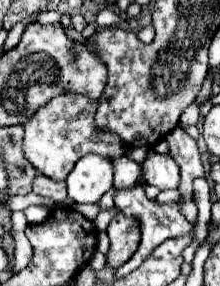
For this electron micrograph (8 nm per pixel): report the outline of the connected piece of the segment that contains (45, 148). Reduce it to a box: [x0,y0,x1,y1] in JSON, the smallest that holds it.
[24,91,128,181]

